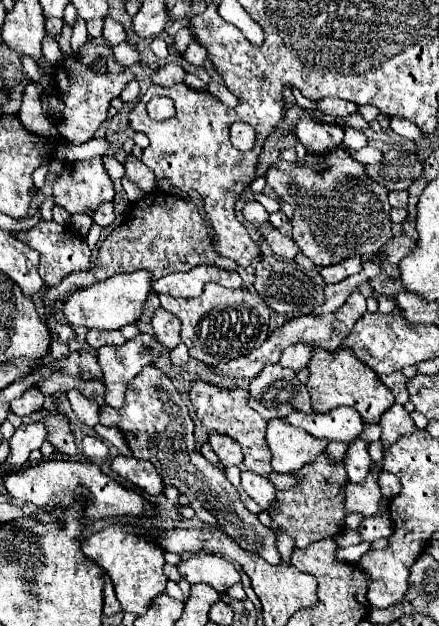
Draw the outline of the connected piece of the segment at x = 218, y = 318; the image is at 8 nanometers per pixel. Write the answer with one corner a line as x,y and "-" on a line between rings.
208,283
200,297
176,299
170,295
160,295
160,305
180,319
180,337
188,347
190,357
206,365
242,357
262,345
262,341
270,335
270,311
262,297
248,289
226,289
222,285

